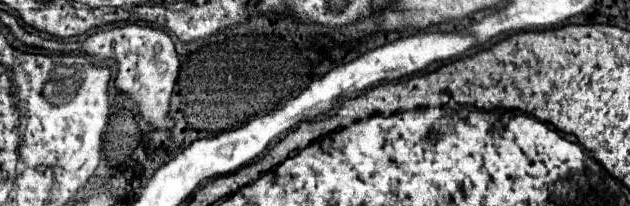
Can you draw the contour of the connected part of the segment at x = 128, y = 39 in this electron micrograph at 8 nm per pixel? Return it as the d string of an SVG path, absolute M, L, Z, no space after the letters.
M122 24L122 26L108 26L100 28L100 32L78 40L78 48L96 56L98 60L116 60L118 74L116 74L116 88L128 94L134 102L138 102L142 118L152 124L152 128L170 128L172 122L168 116L168 100L178 78L178 54L170 36L152 26L140 24Z

